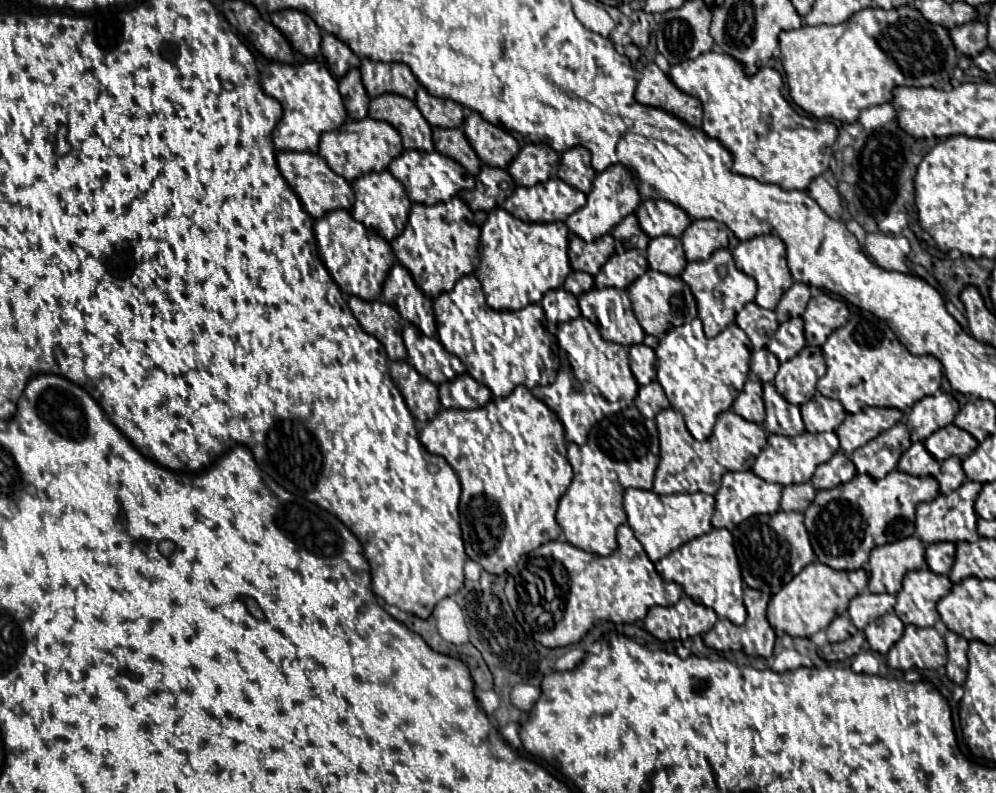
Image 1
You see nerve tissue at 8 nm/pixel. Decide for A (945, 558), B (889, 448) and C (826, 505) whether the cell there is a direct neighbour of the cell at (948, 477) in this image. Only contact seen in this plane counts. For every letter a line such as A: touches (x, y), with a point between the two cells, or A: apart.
A: apart
B: apart
C: touches (938, 485)

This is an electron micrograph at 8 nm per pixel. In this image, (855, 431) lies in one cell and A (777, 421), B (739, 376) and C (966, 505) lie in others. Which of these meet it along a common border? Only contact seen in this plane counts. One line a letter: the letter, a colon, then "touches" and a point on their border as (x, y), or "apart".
A: apart
B: apart
C: apart

